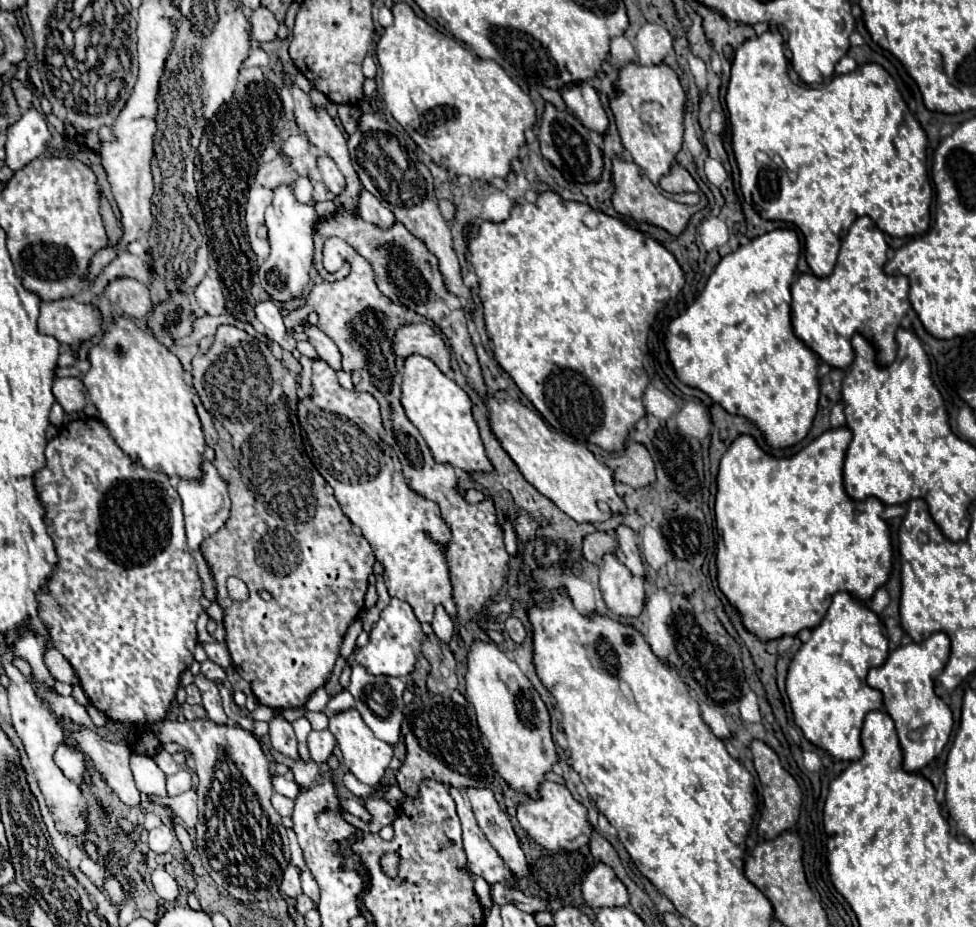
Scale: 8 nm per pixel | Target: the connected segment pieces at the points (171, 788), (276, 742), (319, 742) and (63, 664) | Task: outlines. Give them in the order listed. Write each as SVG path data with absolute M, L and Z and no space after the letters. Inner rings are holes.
M181 768L173 776L167 776L167 796L179 796L179 794L187 792L189 788L193 788L193 780L185 768Z
M273 718L269 722L269 736L271 736L271 746L275 750L279 750L283 756L289 756L293 760L299 760L299 752L297 752L297 738L293 732L293 726L283 720L283 718Z
M313 730L307 738L309 742L309 754L315 762L327 762L327 758L333 754L333 748L337 744L335 736L329 732L329 730Z
M49 646L49 650L45 650L45 664L49 668L49 672L53 674L55 680L59 682L67 682L67 684L77 684L77 674L73 670L73 666L63 658L63 654L59 650L55 650L53 646Z

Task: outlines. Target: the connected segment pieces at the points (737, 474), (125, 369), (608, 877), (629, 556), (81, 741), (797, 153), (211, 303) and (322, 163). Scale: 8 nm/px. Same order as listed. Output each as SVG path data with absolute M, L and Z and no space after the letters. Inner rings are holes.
M847 426L829 428L791 458L775 458L753 436L741 434L721 458L715 522L721 530L723 548L717 550L717 580L727 600L741 612L743 626L763 642L815 628L833 594L849 592L865 600L889 578L893 556L889 526L881 516L885 504L873 496L851 500L843 488L843 460L849 442L851 430Z
M119 318L105 332L103 340L91 348L89 352L91 370L83 376L83 386L89 392L91 402L99 410L101 422L107 426L111 438L117 446L137 464L147 470L157 470L167 474L169 478L185 478L185 480L201 480L203 478L203 452L205 440L201 430L201 420L197 416L193 394L183 380L183 366L175 354L171 354L163 344L159 344L147 330L139 328L129 318Z
M597 864L583 880L583 898L591 908L621 908L629 904L629 892L607 864Z
M619 526L617 528L617 540L619 540L619 548L615 552L617 560L621 564L625 564L635 576L645 576L645 564L641 560L639 554L639 546L637 546L637 536L631 528L627 526Z
M57 718L61 728L73 738L73 742L83 750L83 754L87 754L95 766L95 770L105 778L107 786L127 804L127 806L137 806L139 804L139 790L135 786L135 780L133 780L133 772L129 768L129 756L131 756L131 750L127 744L115 744L115 742L107 742L103 740L101 736L97 736L95 730L87 730L83 726L79 726L77 722L69 720L69 718Z
M767 30L761 36L745 40L737 48L725 102L745 200L761 216L791 222L803 232L805 258L815 276L823 278L833 272L841 242L859 216L867 214L883 232L899 238L923 234L929 228L933 188L925 166L927 134L905 104L895 78L883 66L863 64L849 74L835 76L821 88L797 86L787 74L781 32ZM757 152L765 152L769 158L781 156L785 168L795 172L797 180L791 180L775 162L769 166L757 162Z
M205 276L197 286L195 286L195 298L197 304L211 316L223 314L225 312L225 295L223 293L224 284L219 278L209 278Z
M329 156L319 158L319 172L321 172L321 178L323 178L325 186L333 194L341 194L345 190L345 178L343 178L343 174L339 172L339 168L335 166L335 162Z

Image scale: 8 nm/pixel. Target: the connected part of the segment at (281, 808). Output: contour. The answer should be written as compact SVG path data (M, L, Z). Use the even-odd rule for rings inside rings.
M273 794L273 806L281 816L291 816L291 812L293 812L293 800L285 798L281 794Z

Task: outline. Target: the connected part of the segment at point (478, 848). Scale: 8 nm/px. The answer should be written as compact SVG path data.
M449 788L449 794L457 804L457 814L463 826L463 850L467 856L467 868L477 876L483 876L489 884L501 882L511 888L513 874L505 866L505 862L501 862L501 856L489 844L485 834L481 834L481 828L477 826L477 820L463 792L457 788Z

